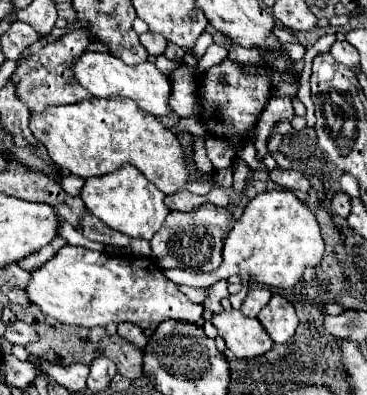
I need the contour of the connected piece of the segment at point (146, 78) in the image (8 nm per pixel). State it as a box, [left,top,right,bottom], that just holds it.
[73,52,173,118]

